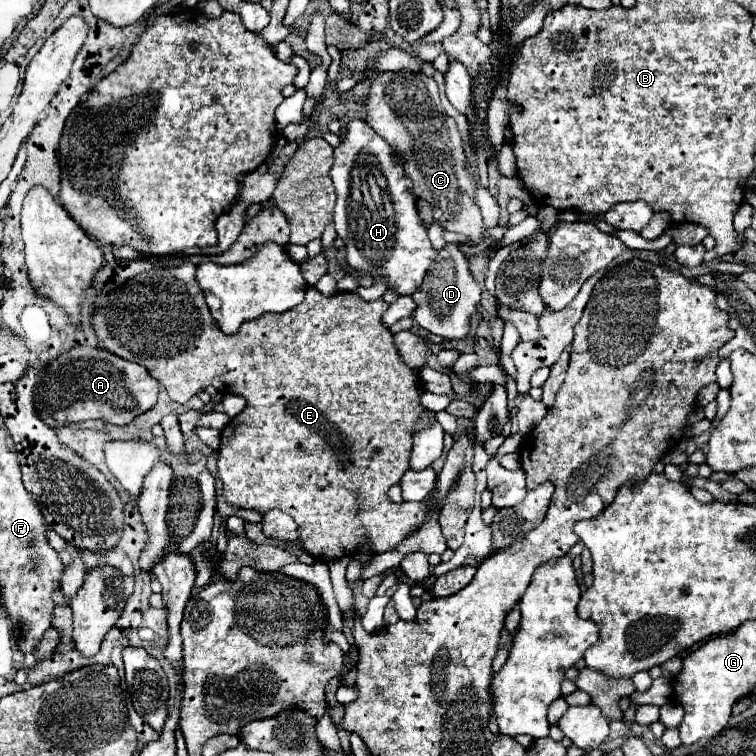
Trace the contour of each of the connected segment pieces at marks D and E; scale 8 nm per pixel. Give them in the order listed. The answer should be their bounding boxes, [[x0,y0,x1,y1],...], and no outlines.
[[412,243,482,341],[92,263,436,563]]

